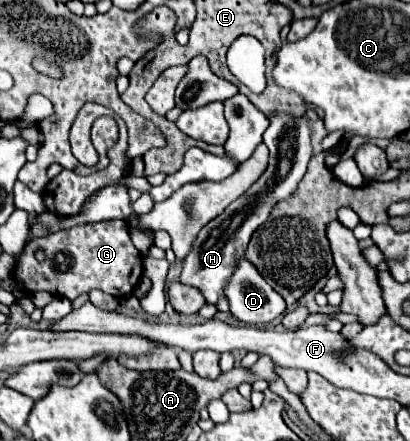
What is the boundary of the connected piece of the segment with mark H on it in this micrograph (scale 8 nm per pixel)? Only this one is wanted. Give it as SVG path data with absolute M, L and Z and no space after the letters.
M272 112L268 118L270 126L264 132L264 144L270 150L270 164L266 172L258 178L254 186L250 186L246 194L242 194L242 198L234 200L218 218L210 220L210 224L206 224L198 232L188 256L184 258L180 282L184 286L200 290L200 294L208 304L218 302L218 298L222 296L222 284L226 284L226 278L230 278L234 262L238 262L238 258L244 256L246 242L250 242L250 234L262 222L266 222L270 210L278 200L288 198L296 190L298 180L302 178L302 174L306 174L306 166L314 154L310 144L310 126L304 116L296 118L292 114Z

